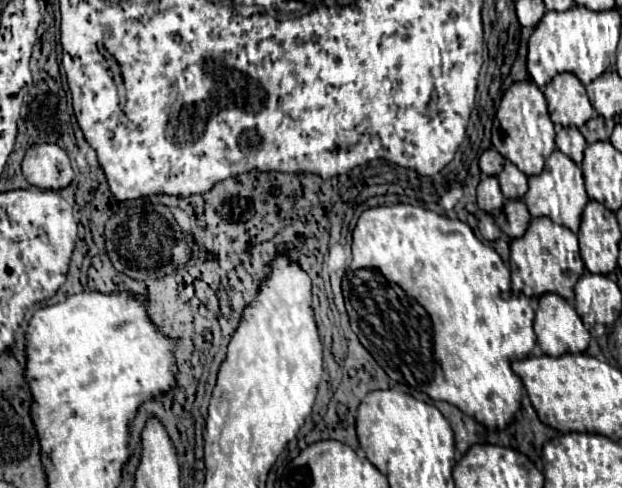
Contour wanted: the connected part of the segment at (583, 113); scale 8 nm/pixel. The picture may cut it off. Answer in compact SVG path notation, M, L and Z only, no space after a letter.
M571 73L555 75L555 79L551 79L551 83L545 87L545 99L555 125L583 127L593 115L585 87Z

